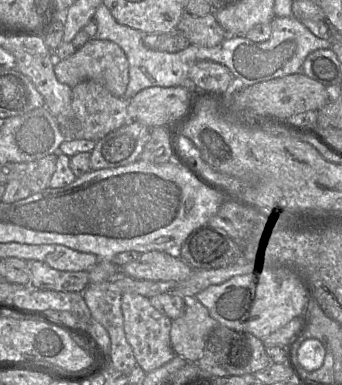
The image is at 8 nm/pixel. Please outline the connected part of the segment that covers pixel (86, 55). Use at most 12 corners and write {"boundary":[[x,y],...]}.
{"boundary":[[90,38],[56,60],[58,81],[71,88],[95,80],[123,97],[129,65],[119,45]]}

